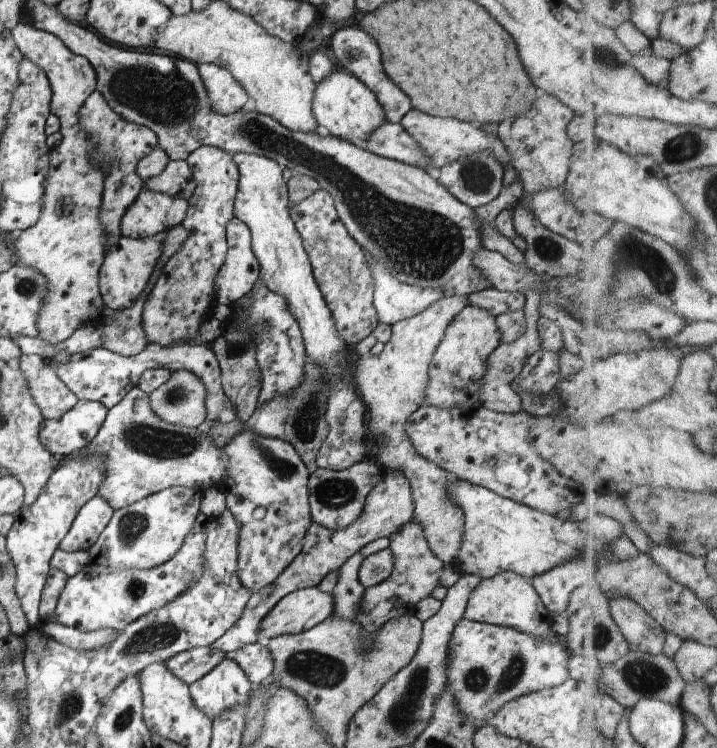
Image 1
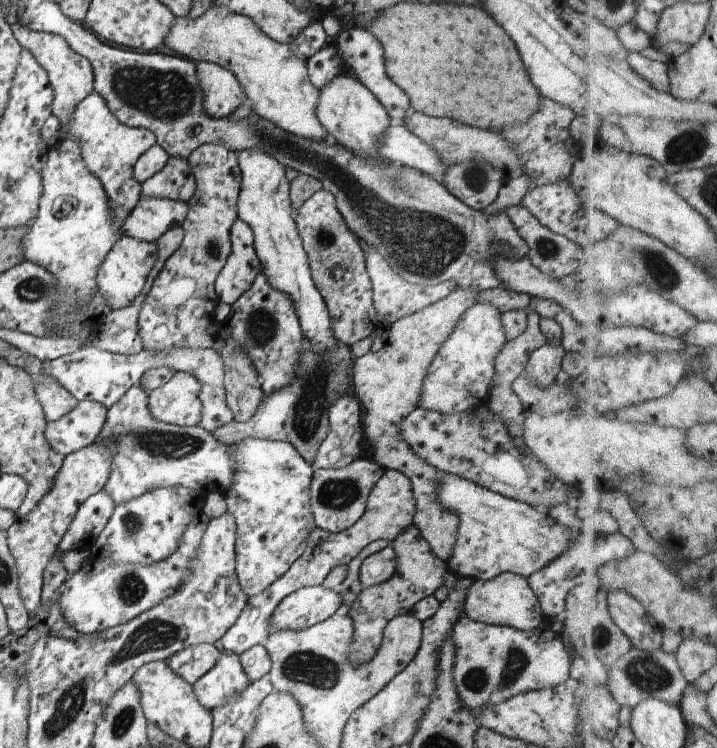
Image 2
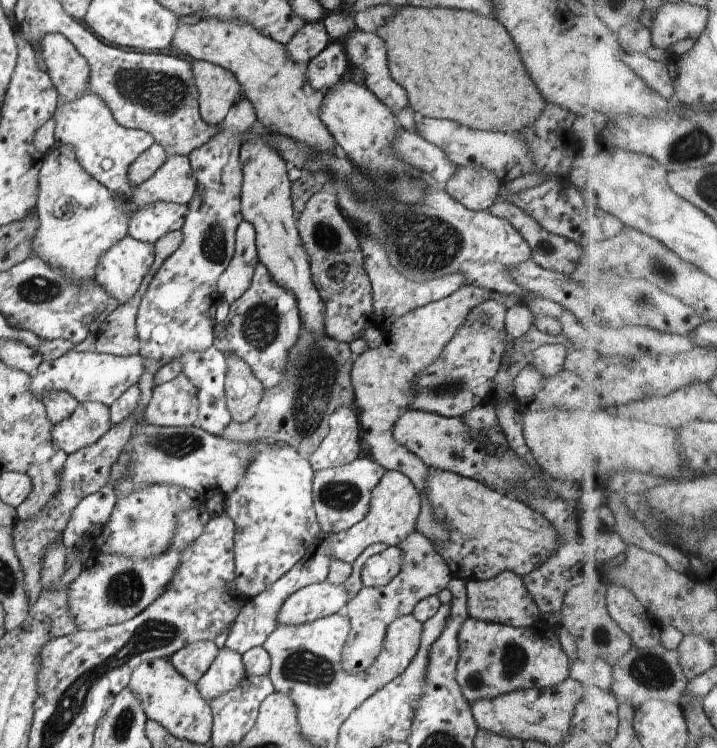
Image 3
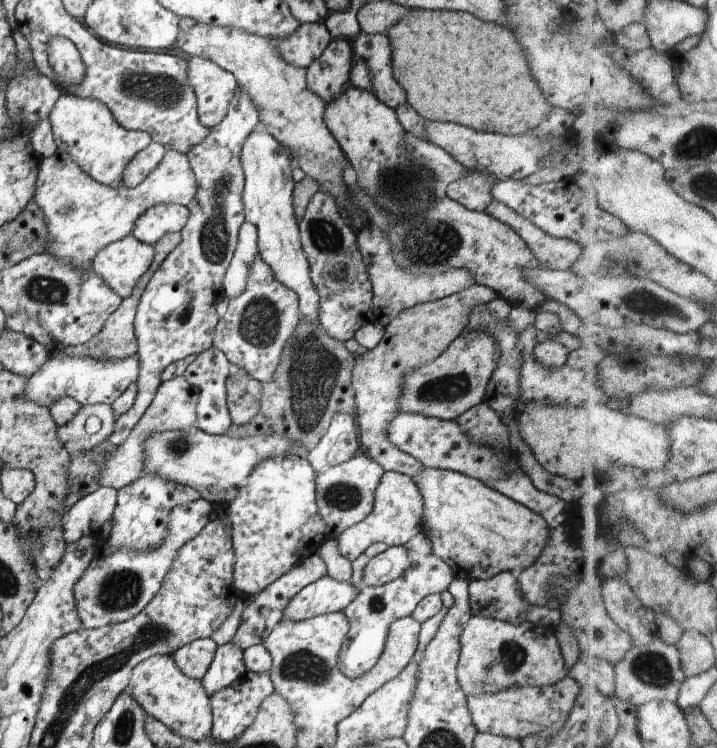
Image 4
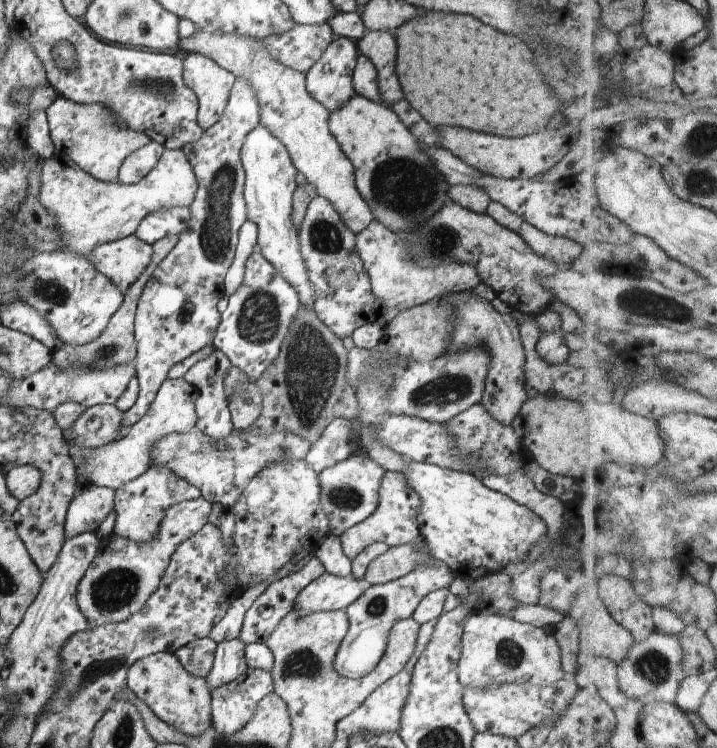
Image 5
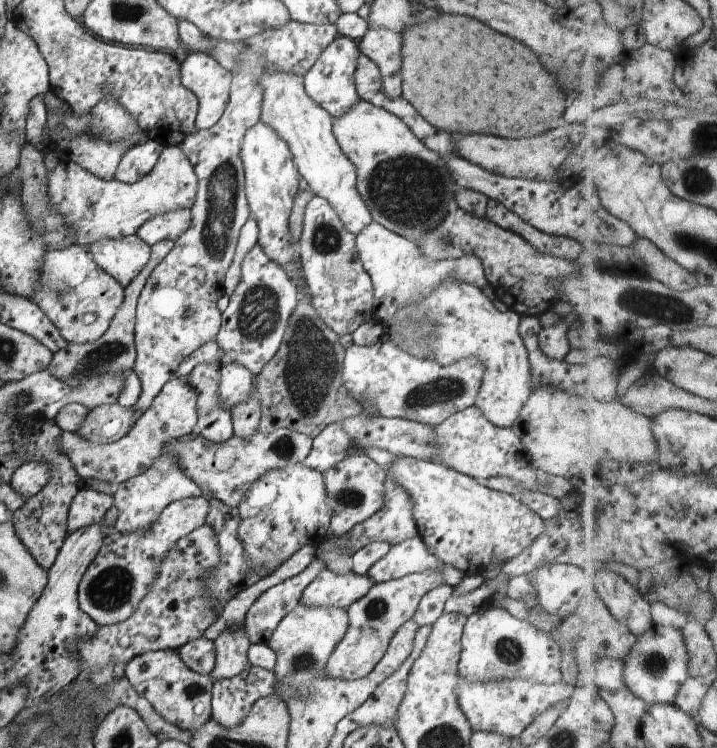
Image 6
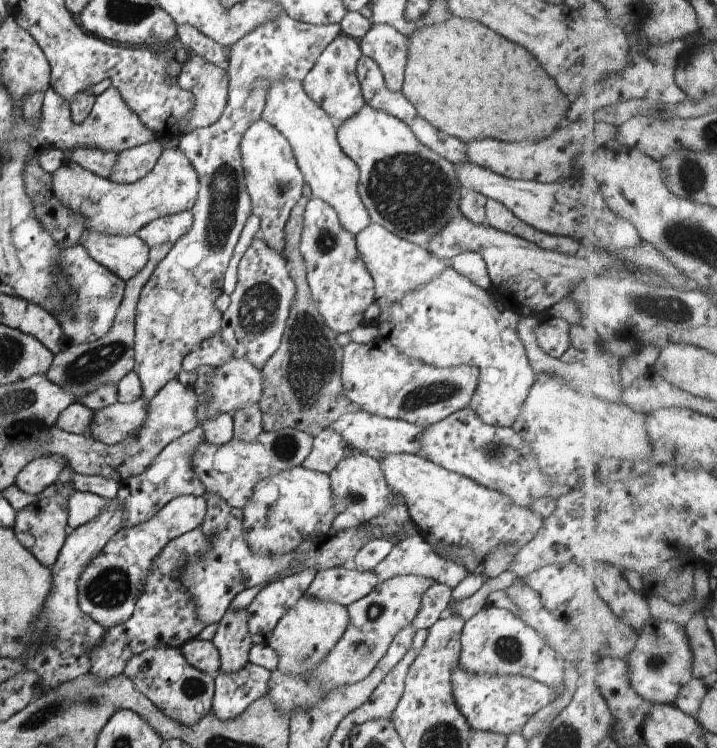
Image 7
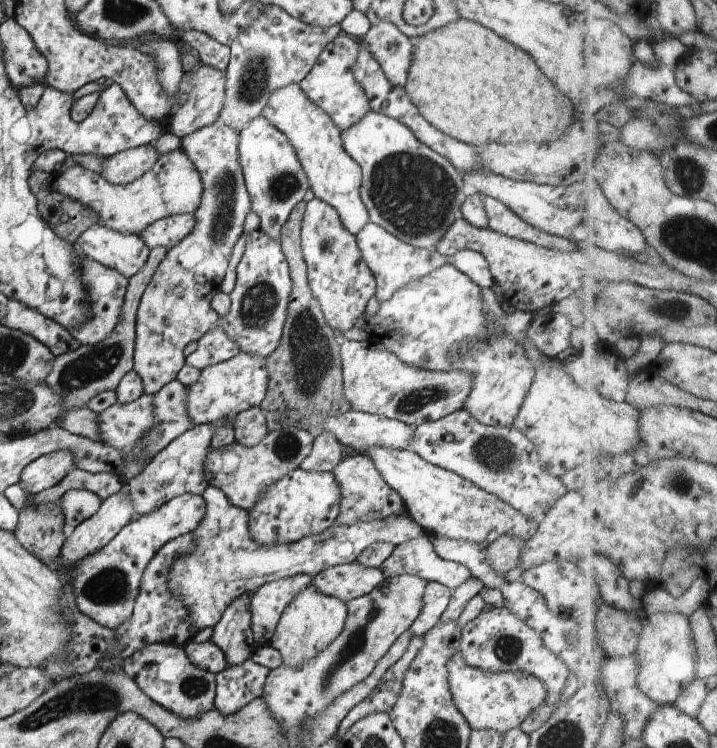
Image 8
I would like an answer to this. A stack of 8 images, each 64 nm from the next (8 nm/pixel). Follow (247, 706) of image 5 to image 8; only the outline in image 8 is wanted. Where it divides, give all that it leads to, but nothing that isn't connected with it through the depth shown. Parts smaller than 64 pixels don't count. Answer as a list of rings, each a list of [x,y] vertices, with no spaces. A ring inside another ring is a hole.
[[[252,659],[246,660],[241,665],[228,666],[220,671],[215,675],[214,709],[228,716],[244,708],[256,697],[262,697],[270,671]]]

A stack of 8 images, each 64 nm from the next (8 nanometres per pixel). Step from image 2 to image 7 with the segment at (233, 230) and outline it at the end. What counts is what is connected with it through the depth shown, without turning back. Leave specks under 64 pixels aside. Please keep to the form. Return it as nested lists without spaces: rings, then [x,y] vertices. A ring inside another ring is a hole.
[[[251,214],[240,233],[238,242],[233,250],[233,257],[230,259],[228,270],[225,272],[225,281],[223,282],[223,292],[227,295],[232,294],[237,285],[238,265],[240,259],[244,256],[252,241],[259,234],[260,221],[259,218]]]

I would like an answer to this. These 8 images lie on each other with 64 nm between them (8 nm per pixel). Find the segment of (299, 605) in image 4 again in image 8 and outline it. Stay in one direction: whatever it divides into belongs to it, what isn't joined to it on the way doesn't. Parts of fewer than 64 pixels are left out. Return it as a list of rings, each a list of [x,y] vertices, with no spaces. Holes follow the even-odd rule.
[[[353,561],[319,572],[313,577],[312,584],[323,595],[336,597],[347,603],[349,600],[370,594],[384,579],[385,576],[379,568],[366,568],[358,561]]]

